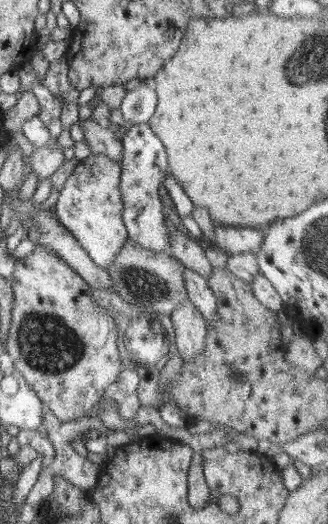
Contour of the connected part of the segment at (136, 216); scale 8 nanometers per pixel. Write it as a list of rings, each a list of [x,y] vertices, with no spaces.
[[[147,124],[127,126],[120,143],[123,149],[119,193],[124,207],[122,221],[128,229],[129,239],[152,252],[170,255],[170,234],[165,223],[169,209],[160,196],[160,183],[168,175],[167,151]]]

